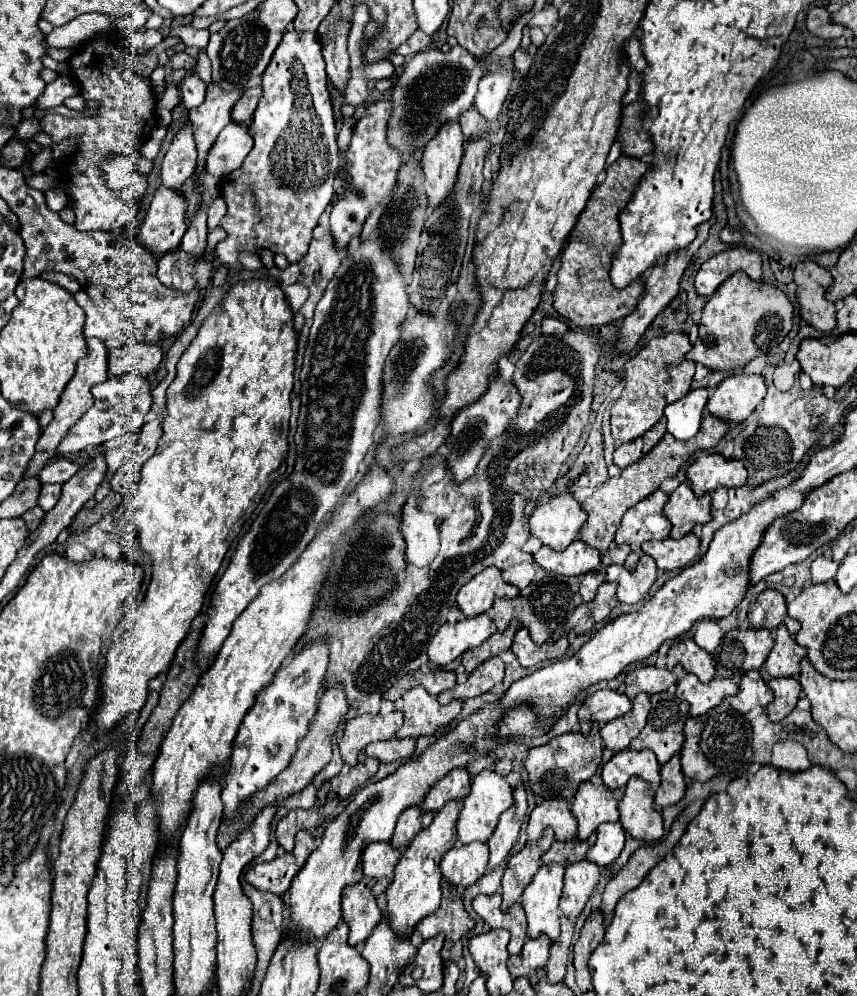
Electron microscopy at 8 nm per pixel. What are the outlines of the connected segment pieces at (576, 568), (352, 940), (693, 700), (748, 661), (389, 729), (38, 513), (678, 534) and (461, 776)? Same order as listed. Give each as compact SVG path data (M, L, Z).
M575 540L563 552L555 552L543 546L533 558L541 568L563 576L583 576L593 568L599 568L599 562L601 562L599 550L587 546L583 540Z
M359 882L353 886L347 886L343 890L343 900L341 900L341 910L343 910L343 920L349 926L349 944L357 946L371 936L375 926L383 920L383 914L375 902L375 896L371 890Z
M687 674L677 682L677 698L691 704L691 716L705 714L707 710L721 704L727 696L735 696L735 692L739 692L739 686L727 678L703 684L695 674Z
M765 628L761 630L731 630L731 638L737 638L745 646L745 660L743 660L743 670L759 670L769 656L773 648L773 634Z
M391 712L391 718L385 718L381 714L363 714L359 718L353 718L345 726L345 734L339 742L341 756L349 766L357 764L359 752L377 740L391 740L399 726L403 724L401 712Z
M35 506L35 508L31 508L29 512L25 512L21 518L27 522L27 528L29 528L29 530L35 530L35 528L41 524L43 516L45 516L45 510L39 508L39 506Z
M683 482L667 500L663 514L673 524L671 538L679 540L685 534L693 530L695 524L707 524L711 520L711 496L705 494L697 498L689 486L689 482Z
M455 768L429 790L421 808L423 812L439 812L451 800L461 802L469 794L469 788L471 788L469 772L465 768Z

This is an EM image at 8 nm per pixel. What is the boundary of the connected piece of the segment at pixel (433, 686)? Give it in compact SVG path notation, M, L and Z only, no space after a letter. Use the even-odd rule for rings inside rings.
M431 670L431 672L423 672L423 674L419 676L419 684L421 684L431 696L437 696L437 694L441 694L443 690L455 688L457 676L455 676L453 670Z

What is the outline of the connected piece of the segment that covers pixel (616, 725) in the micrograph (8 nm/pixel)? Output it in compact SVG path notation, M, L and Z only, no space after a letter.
M637 694L637 698L633 700L633 708L631 712L627 712L621 718L615 718L611 722L607 722L601 728L601 738L605 748L619 752L619 750L627 750L631 740L635 736L639 736L639 732L643 730L643 726L647 724L647 716L651 710L651 702L647 694Z

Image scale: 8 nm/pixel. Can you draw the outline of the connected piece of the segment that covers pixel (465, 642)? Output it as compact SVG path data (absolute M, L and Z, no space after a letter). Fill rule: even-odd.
M487 614L465 618L461 622L445 622L429 642L429 660L445 666L459 658L465 650L479 646L493 634L493 620Z

